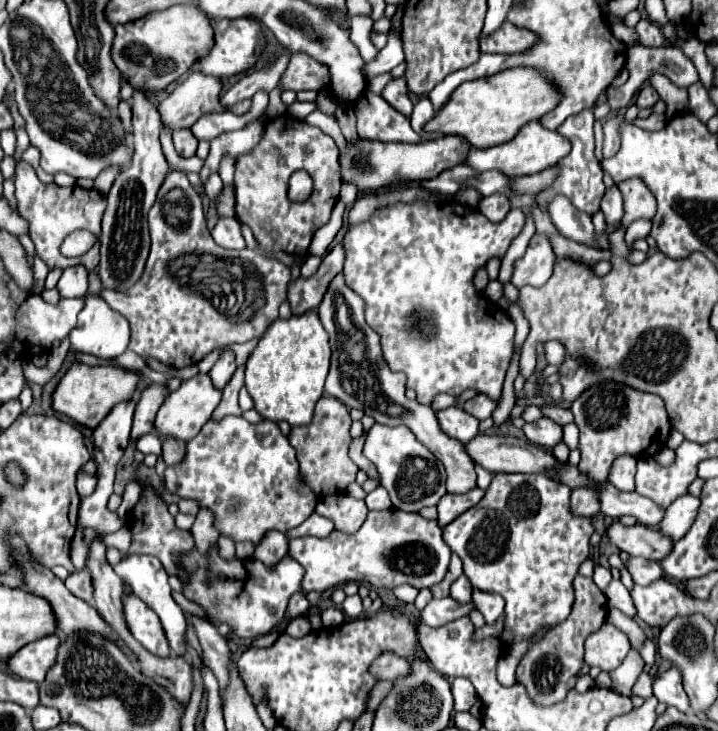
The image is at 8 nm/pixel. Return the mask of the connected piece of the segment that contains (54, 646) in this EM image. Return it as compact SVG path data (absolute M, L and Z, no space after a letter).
M53 634L53 636L45 636L45 638L39 638L35 642L23 646L19 652L15 652L7 660L9 670L13 674L17 674L19 678L41 684L45 680L47 672L55 666L55 656L57 656L61 642L63 640Z

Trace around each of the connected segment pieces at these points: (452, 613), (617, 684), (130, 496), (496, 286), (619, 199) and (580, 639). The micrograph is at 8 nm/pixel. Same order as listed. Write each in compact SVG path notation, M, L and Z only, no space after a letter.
M447 596L441 600L431 600L425 606L425 610L421 610L421 618L427 626L439 628L451 620L457 620L459 616L469 616L473 610L477 610L477 606L473 602L461 604L461 602L455 602L451 596Z
M631 650L631 654L627 655L625 662L611 672L611 678L613 678L611 690L615 690L617 694L623 694L623 696L629 696L629 692L631 692L637 676L641 674L641 670L649 673L651 668L644 666L643 669L640 654L636 650Z
M134 477L133 480L131 480L131 482L127 485L123 494L122 503L115 512L123 522L127 522L128 513L131 512L134 505L138 502L142 491L141 486L136 481L138 481L138 479Z
M491 280L489 286L485 288L485 296L491 300L491 302L499 302L499 298L503 296L503 284L499 280Z
M615 186L607 188L603 200L601 200L601 210L605 214L605 220L609 224L619 224L621 216L623 216L623 194L621 190Z
M577 576L573 588L575 588L575 604L567 620L551 628L541 642L533 644L527 656L523 656L521 664L517 666L517 680L525 684L533 702L543 706L561 702L567 696L567 692L575 686L575 680L581 674L589 672L589 664L583 660L583 644L587 636L599 630L607 620L607 598L591 578Z

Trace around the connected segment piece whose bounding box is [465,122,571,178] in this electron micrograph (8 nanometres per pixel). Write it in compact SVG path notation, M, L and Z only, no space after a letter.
M529 122L525 124L519 134L505 144L499 146L491 146L485 150L473 150L469 152L467 158L467 166L475 168L477 172L485 172L485 170L493 170L499 168L501 172L505 172L507 176L527 176L527 174L537 174L545 168L555 166L563 156L567 156L571 152L571 142L565 136L559 136L557 130L549 130L545 126L541 126L541 122Z

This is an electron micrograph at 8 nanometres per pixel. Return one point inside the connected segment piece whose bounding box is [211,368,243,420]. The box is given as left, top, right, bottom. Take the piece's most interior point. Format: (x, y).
(229, 406)

